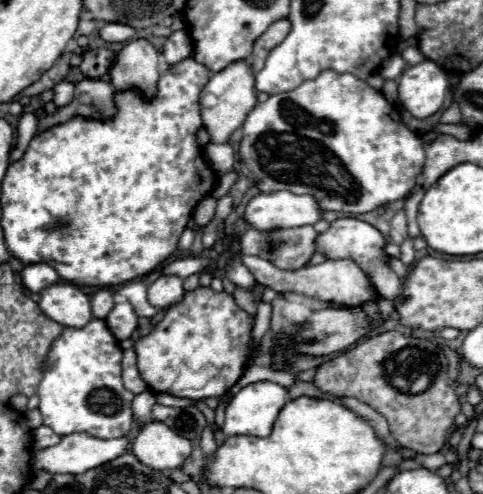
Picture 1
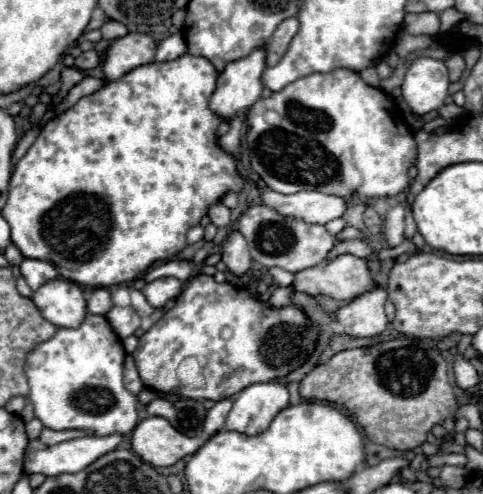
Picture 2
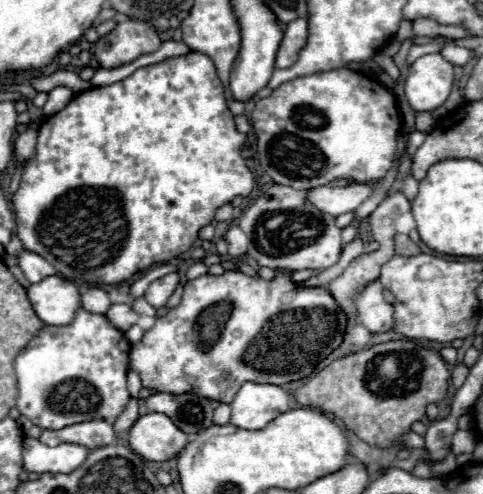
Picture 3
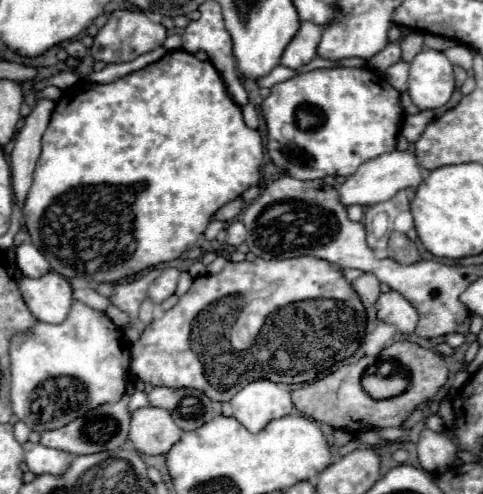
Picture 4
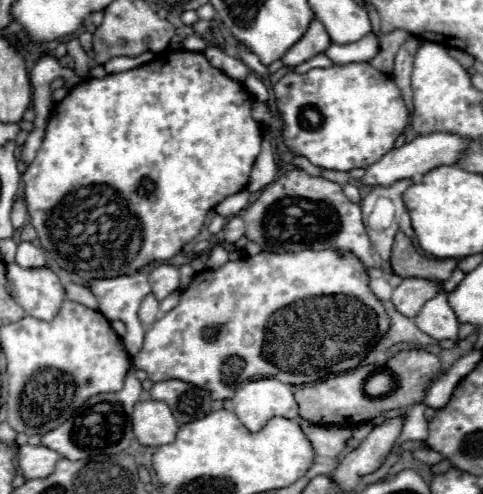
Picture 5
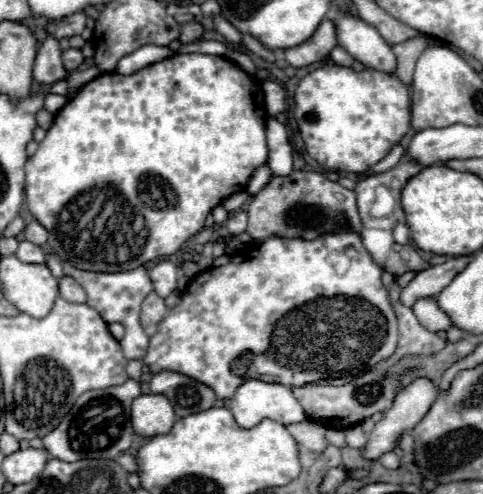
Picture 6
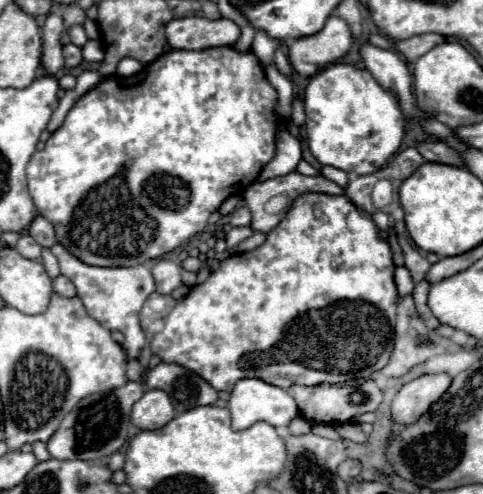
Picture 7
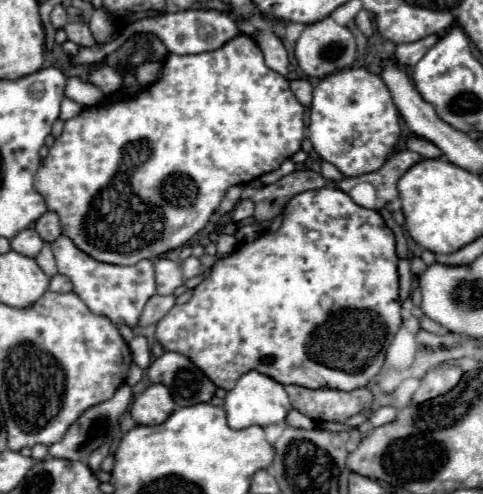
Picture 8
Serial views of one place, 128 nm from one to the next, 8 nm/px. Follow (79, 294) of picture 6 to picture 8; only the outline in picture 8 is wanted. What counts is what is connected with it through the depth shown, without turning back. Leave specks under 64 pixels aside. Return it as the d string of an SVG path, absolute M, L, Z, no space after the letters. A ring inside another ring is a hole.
M56 274L56 276L50 278L48 290L52 290L52 292L70 292L70 290L72 290L72 282L70 282L66 276Z

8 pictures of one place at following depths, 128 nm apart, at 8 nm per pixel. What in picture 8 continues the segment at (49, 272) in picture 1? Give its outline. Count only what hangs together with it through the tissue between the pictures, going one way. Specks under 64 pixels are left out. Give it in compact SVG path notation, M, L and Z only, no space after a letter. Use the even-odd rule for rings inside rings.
M26 228L26 230L22 230L20 234L16 234L16 236L10 240L10 246L12 246L14 252L24 254L24 256L30 256L30 258L34 258L34 256L40 252L42 244L44 244L44 242L42 242L40 234L38 234L34 228Z

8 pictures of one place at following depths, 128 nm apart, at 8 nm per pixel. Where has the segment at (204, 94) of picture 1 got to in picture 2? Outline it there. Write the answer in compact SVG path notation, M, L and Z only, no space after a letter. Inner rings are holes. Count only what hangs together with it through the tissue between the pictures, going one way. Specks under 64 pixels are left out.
M266 48L252 50L246 58L234 60L218 76L210 108L224 120L248 110L262 94L262 74L266 70Z

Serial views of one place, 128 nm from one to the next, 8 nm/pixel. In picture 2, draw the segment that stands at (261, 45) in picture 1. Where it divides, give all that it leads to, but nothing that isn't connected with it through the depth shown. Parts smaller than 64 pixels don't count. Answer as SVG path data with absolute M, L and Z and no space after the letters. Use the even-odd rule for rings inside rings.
M288 18L288 20L284 20L284 22L276 28L276 32L272 34L272 38L270 38L268 46L266 46L266 52L268 52L266 62L268 62L268 66L276 66L276 64L282 60L282 56L286 54L290 42L292 42L292 38L296 36L298 30L300 30L298 18Z

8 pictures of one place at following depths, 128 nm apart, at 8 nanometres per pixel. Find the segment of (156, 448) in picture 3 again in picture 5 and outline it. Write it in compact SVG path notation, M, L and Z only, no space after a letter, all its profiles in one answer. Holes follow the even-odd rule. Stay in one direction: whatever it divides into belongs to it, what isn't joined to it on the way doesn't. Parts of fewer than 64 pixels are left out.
M146 400L134 406L132 414L134 436L144 446L162 446L176 438L178 422L172 416L168 404L160 400Z

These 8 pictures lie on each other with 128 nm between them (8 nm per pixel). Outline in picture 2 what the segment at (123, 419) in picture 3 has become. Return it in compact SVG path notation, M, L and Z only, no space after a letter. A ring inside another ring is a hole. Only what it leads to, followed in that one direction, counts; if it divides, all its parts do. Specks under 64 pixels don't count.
M110 434L110 436L82 436L82 438L74 438L74 440L66 440L60 442L56 446L46 446L40 440L30 440L26 454L24 454L24 472L26 474L44 474L44 476L58 476L64 472L80 472L84 470L88 464L92 464L94 460L98 460L100 456L108 454L110 450L118 448L118 444L122 442L120 434Z

